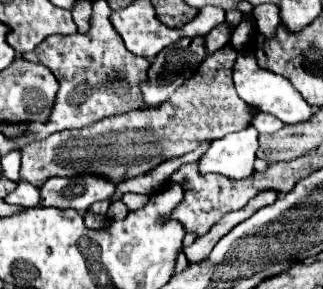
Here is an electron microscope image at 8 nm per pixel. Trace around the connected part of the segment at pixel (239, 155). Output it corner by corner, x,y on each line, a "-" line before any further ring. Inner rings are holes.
249,125
238,133
214,140
206,153
198,159
200,173
202,175
204,173
224,173
230,179
250,177
254,173
254,161
256,161
256,151
259,147
258,139
259,133
252,125
-
208,155
210,155
210,163
216,165
216,169
210,167
-
226,159
230,163
230,173
224,167

